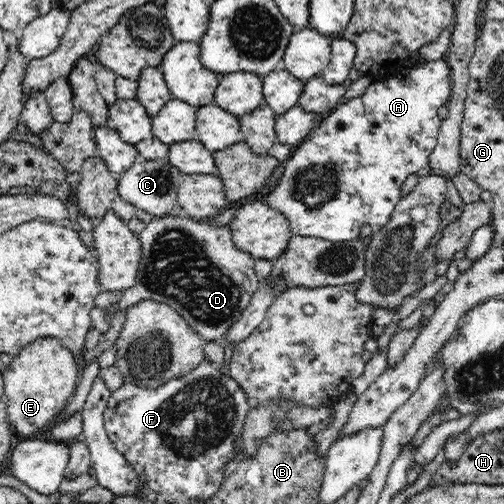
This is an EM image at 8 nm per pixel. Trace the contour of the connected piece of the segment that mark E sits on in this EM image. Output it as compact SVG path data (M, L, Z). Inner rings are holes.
M53 336L38 338L26 344L1 372L4 381L4 400L7 417L18 437L34 439L65 410L69 398L79 383L80 371L74 354Z

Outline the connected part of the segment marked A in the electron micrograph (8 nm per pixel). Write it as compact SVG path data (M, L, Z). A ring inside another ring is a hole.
M442 57L441 59L427 61L421 65L412 67L407 71L405 76L400 76L400 80L401 84L392 84L392 86L386 86L386 84L380 82L372 83L366 92L358 96L358 98L350 98L350 100L342 101L336 109L332 110L328 118L324 118L320 122L320 126L314 129L314 132L310 134L306 142L302 142L300 146L294 148L294 152L289 157L289 160L283 162L280 181L274 190L264 199L273 210L287 217L292 235L310 236L332 242L344 242L360 238L360 229L363 224L371 225L372 228L382 228L391 220L397 206L396 204L400 202L400 190L402 190L404 180L410 174L418 174L419 172L426 172L428 170L428 161L436 147L438 132L442 122L439 118L438 110L442 106L447 105L451 95L452 82L450 67L446 59Z

